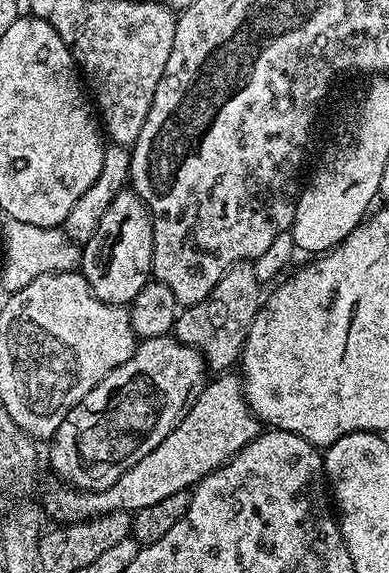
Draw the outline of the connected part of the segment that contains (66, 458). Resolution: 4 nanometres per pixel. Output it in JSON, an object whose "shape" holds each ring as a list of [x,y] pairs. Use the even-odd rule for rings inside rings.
{"shape":[[[176,336],[146,337],[137,350],[115,371],[111,371],[73,408],[65,422],[53,434],[49,445],[49,465],[74,489],[106,489],[123,475],[127,467],[139,463],[143,455],[155,451],[183,419],[185,412],[199,399],[207,384],[207,366],[198,349],[177,340]]]}

